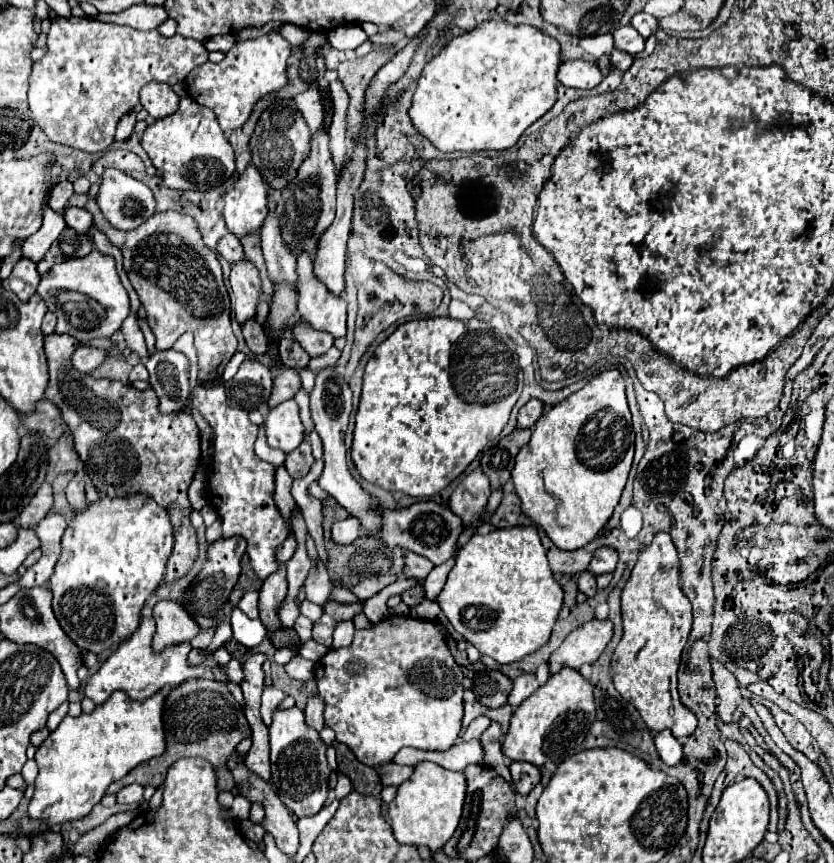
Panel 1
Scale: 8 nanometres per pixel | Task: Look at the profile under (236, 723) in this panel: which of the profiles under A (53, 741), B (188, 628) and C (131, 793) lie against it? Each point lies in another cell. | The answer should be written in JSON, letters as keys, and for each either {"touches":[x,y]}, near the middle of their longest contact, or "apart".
{"A":{"touches":[152,758]},"B":"apart","C":{"touches":[128,785]}}

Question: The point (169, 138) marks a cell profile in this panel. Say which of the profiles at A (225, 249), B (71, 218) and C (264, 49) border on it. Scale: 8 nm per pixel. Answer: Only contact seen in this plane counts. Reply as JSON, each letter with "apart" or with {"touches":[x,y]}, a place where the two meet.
{"A":"apart","B":"apart","C":{"touches":[209,108]}}

